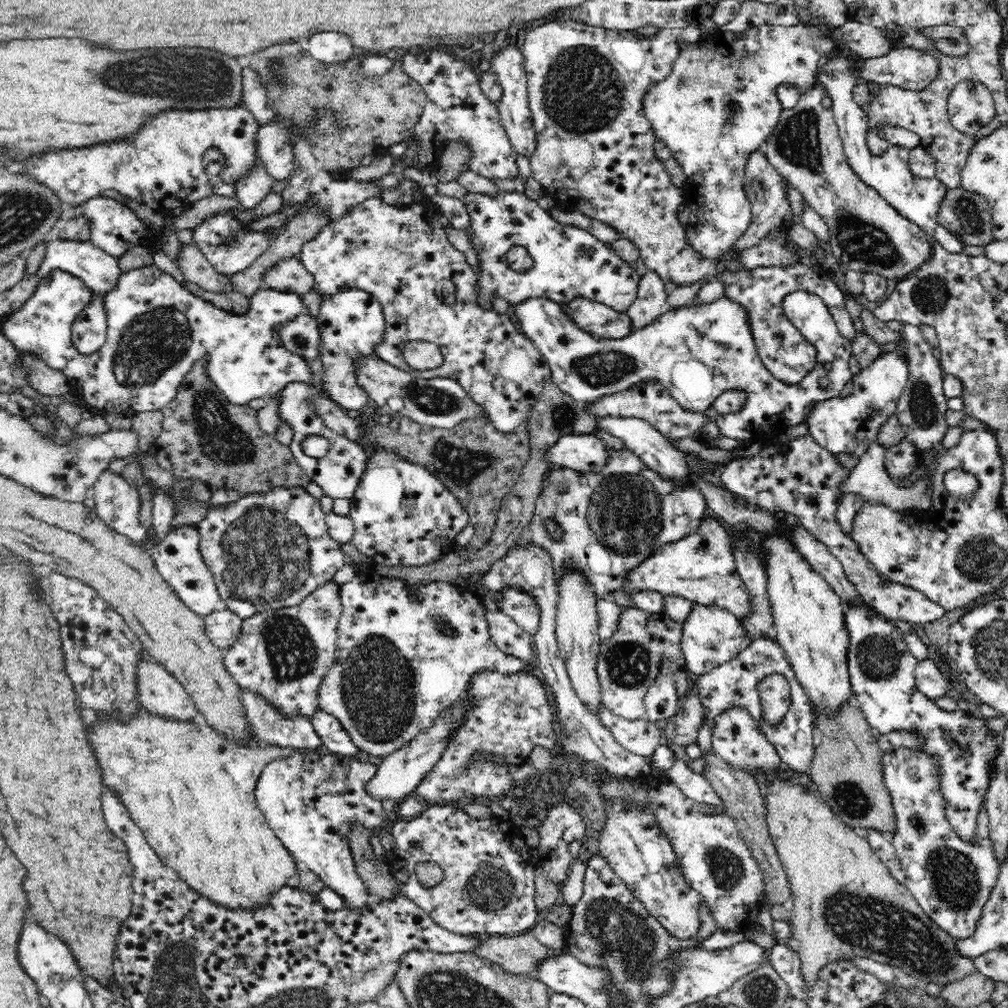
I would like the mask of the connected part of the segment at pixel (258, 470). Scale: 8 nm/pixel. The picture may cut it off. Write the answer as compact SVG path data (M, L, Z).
M198 361L180 380L174 398L160 412L160 434L151 451L158 465L174 479L200 479L214 490L230 489L242 496L260 494L278 488L306 487L314 482L298 465L290 445L282 444L275 434L260 428L258 411L230 404L216 385L206 377Z

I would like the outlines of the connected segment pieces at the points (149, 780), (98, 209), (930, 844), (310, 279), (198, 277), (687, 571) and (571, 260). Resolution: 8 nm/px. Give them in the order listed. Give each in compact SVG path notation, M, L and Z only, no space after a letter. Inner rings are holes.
M146 710L139 712L129 725L116 725L116 723L108 723L102 717L98 718L97 725L91 728L91 736L94 739L94 750L96 756L100 760L102 772L104 772L104 782L110 788L118 788L120 798L124 800L126 808L130 811L132 820L139 826L142 831L142 836L147 840L148 845L153 848L156 856L160 859L163 865L170 868L178 875L178 879L184 881L198 897L214 904L226 911L246 911L253 913L258 909L266 909L269 907L271 898L282 888L288 884L288 880L302 869L294 860L292 853L283 845L283 842L275 835L268 821L258 808L255 790L258 779L262 774L265 764L268 764L272 758L278 756L286 756L295 752L291 747L275 747L268 745L263 749L239 747L230 742L227 742L223 736L212 732L208 725L197 725L196 723L172 722L172 720L164 720L164 717L149 714Z
M94 197L82 204L81 214L86 219L89 232L89 241L110 258L120 260L132 249L146 247L150 254L154 254L152 247L155 241L159 241L159 248L163 245L162 229L150 228L125 204L109 197Z
M902 748L896 754L884 755L883 777L893 800L897 820L897 831L891 841L904 871L903 885L919 902L920 908L924 909L924 912L940 928L948 931L958 940L970 938L978 928L984 905L996 886L1000 872L998 863L992 855L986 811L982 810L979 814L977 830L973 836L968 839L962 838L944 816L945 804L938 793L938 785L934 777L934 759L922 752Z
M298 256L286 258L278 262L274 269L270 269L265 276L264 287L274 290L290 291L304 296L316 290L315 276L308 272Z
M183 245L179 269L187 282L216 294L230 294L236 290L233 275L218 272L201 251L192 245Z
M702 515L698 529L679 540L661 545L658 551L637 566L628 576L625 590L654 590L666 596L681 596L692 603L718 605L732 612L740 621L754 616L754 596L749 593L737 571L725 523L717 516Z
M502 192L498 198L467 194L466 208L471 216L471 242L479 250L481 271L478 274L482 296L481 304L491 304L491 293L497 293L511 305L519 305L529 298L544 298L567 304L583 298L609 306L618 312L627 312L636 300L640 277L599 241L583 229L558 223L537 201L523 193ZM510 247L524 247L534 259L533 272L516 273L507 264Z

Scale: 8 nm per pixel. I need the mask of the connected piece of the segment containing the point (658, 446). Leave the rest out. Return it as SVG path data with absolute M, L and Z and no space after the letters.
M595 414L594 421L599 429L605 430L608 434L620 438L624 441L625 446L634 451L641 459L652 468L652 470L660 473L666 479L672 479L676 482L682 481L687 476L687 470L684 453L679 451L674 444L667 439L653 424L642 418L634 418L630 416L614 416L613 414Z

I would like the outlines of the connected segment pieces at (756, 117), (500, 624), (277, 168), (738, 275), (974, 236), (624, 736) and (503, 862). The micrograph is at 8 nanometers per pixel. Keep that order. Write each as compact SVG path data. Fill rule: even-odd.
M801 22L795 26L772 25L770 23L760 24L760 26L752 26L752 28L744 30L744 32L730 32L730 30L724 30L724 32L722 30L712 31L707 37L700 39L697 43L682 43L670 74L664 80L650 85L648 90L646 90L646 94L642 96L641 111L646 120L648 120L652 132L654 132L655 140L664 143L666 148L670 150L672 160L682 167L682 173L684 173L683 192L687 201L693 207L689 216L689 222L686 224L687 238L692 243L694 250L697 250L702 256L721 261L721 257L725 253L729 253L733 249L735 242L749 229L753 221L752 205L745 189L744 174L749 158L752 154L758 154L758 148L766 142L770 134L773 134L773 127L777 124L780 117L783 104L778 96L778 89L786 85L786 87L794 89L799 96L802 96L804 93L808 93L809 90L816 88L816 86L820 86L819 69L834 47L834 40L822 32L820 25L808 25Z
M487 612L486 619L492 642L512 656L523 660L534 658L533 636L520 629L514 621L500 612Z
M261 126L257 134L257 153L264 173L272 181L282 182L290 176L292 152L279 126Z
M797 261L785 266L760 266L753 270L738 268L736 271L722 268L722 272L718 272L714 279L722 283L723 297L738 304L742 307L742 313L746 313L746 325L750 329L753 343L764 366L776 378L782 379L784 382L800 382L815 367L818 359L813 343L804 339L800 331L782 312L781 302L787 293L796 288L817 294L828 307L836 329L842 337L851 341L857 332L846 310L844 290L834 282L828 271L823 271L808 263Z
M962 188L949 189L936 220L963 245L986 246L994 241L992 209L988 201L976 193Z
M606 707L601 708L599 721L612 733L616 743L619 743L628 753L640 756L650 767L650 776L654 776L657 782L666 785L669 780L669 771L658 768L653 764L658 746L664 743L661 723L640 718L635 721L626 721L610 713Z
M429 803L424 806L422 812L418 816L408 817L405 821L398 821L391 826L391 834L395 838L396 846L390 851L390 859L400 862L400 868L398 873L398 868L393 876L395 876L395 881L397 885L404 892L404 896L410 899L416 906L420 907L434 922L437 922L442 928L454 932L456 934L476 934L480 936L511 936L516 934L521 934L524 930L532 928L538 921L538 916L540 915L540 910L537 908L535 903L535 870L536 870L536 860L532 856L532 848L528 846L528 843L524 840L521 834L521 829L516 827L511 827L509 823L502 819L496 818L482 818L478 820L477 818L472 818L468 814L464 814L462 809L457 809L450 803L439 803L433 804ZM418 862L434 862L438 864L442 870L444 870L444 880L434 886L434 888L424 888L418 884L418 880L414 880L414 868Z

